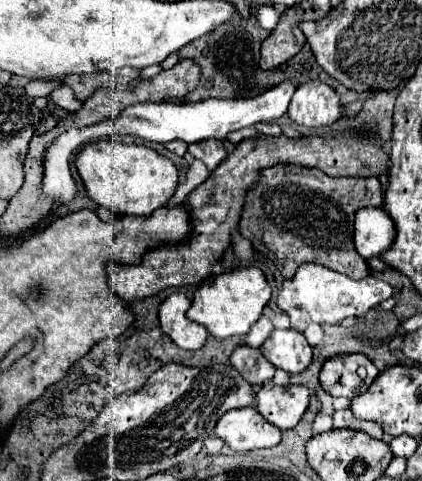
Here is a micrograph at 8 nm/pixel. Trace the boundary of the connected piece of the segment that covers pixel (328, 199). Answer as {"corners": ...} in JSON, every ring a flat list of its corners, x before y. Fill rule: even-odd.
{"corners":[[273,165,261,169,259,183,247,193,243,215,239,221,239,231,247,237,253,247,265,253,269,259,277,261,277,269,285,279,293,277,301,263,319,263,351,279,363,279,369,275,365,259,353,249,353,213,359,207,381,207,383,187,377,177,329,177,319,169,309,169,301,165],[289,225,295,225,289,229],[301,229,309,229,315,239,305,239],[291,233,289,241,285,235],[297,233,297,235,293,235]]}

